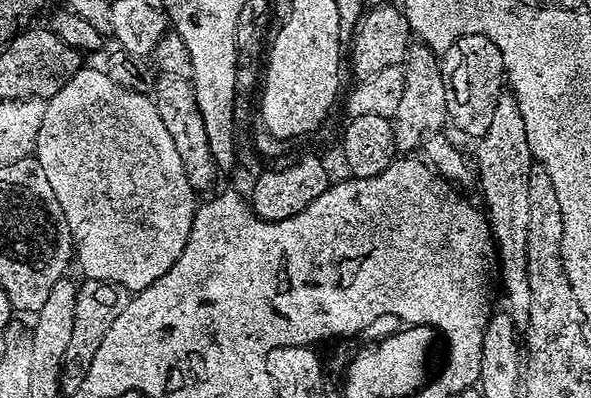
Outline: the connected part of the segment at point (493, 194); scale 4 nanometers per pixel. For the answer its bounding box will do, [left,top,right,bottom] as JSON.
[474,93,534,329]

